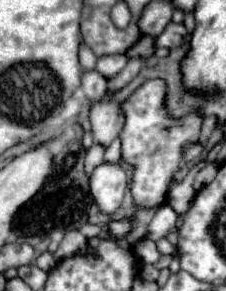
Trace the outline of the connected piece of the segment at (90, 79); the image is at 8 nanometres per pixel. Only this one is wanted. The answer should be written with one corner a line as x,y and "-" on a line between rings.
87,71
81,77
81,89
83,93
91,99
91,101
101,101
107,95
107,87
105,87
105,77
99,75
97,71

